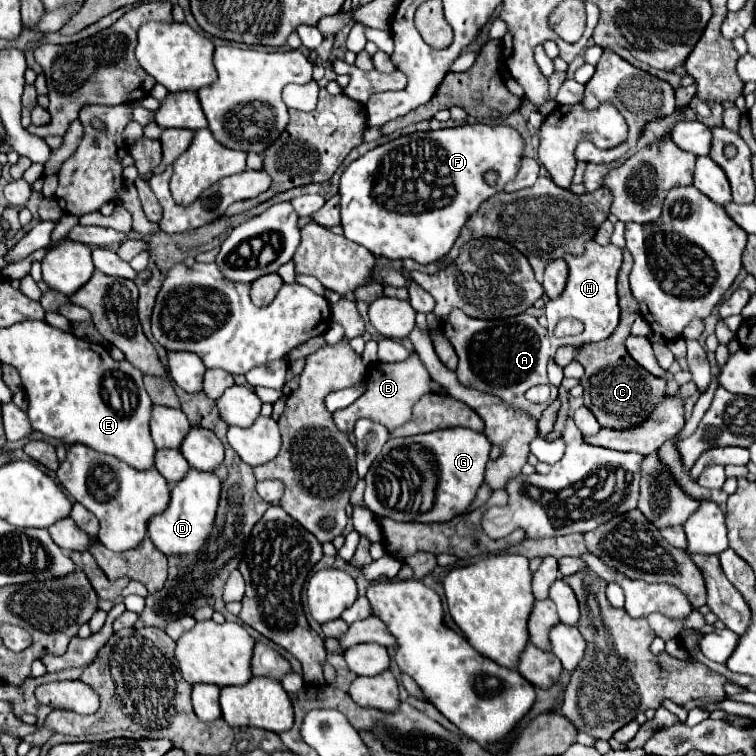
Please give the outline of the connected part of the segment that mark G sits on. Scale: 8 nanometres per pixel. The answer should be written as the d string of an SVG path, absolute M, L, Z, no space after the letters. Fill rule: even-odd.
M462 426L444 428L444 430L434 430L428 434L418 434L418 444L424 444L424 448L436 456L438 486L436 486L434 506L428 512L416 512L416 514L414 512L400 512L390 504L390 496L386 496L386 492L366 490L364 502L378 518L392 518L396 522L448 522L456 514L462 514L470 506L478 488L482 486L484 468L486 468L488 454L490 454L488 438L482 432L474 432L474 430L468 430Z

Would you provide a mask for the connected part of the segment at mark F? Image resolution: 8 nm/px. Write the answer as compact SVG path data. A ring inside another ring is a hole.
M466 124L466 126L460 126L460 128L444 128L444 130L434 130L434 132L416 132L416 134L408 134L408 136L400 136L396 140L390 140L382 146L376 146L374 150L366 152L364 156L360 156L358 160L354 160L342 174L340 178L340 188L338 188L338 194L340 194L340 208L342 208L342 228L344 228L344 236L364 248L368 248L372 254L376 256L384 256L388 260L404 260L404 258L412 258L420 264L428 264L428 262L436 262L440 260L442 256L446 256L452 248L452 244L456 242L458 234L460 234L460 228L466 224L466 220L478 210L478 206L488 200L490 196L494 196L496 192L500 192L504 188L504 184L508 180L512 180L516 176L516 172L520 170L520 160L522 160L522 152L524 152L524 140L522 136L510 128L510 126L486 126L486 124ZM414 156L428 156L428 158L420 158L416 164L412 162ZM488 170L496 170L498 174L498 180L496 184L488 184L484 180L484 174Z

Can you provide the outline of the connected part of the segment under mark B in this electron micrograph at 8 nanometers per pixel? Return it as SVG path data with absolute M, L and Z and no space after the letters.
M412 354L408 360L404 362L396 362L396 364L384 364L384 362L376 362L368 368L366 372L366 380L368 380L368 392L362 394L354 404L350 404L348 408L336 410L334 412L334 420L336 426L350 434L356 420L360 418L370 418L370 420L378 420L382 422L390 432L402 424L406 424L412 416L412 406L426 394L430 392L430 376L428 370L424 368L424 364L420 362L420 358L416 354Z

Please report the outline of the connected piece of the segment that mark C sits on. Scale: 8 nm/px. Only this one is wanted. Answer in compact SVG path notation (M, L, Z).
M624 248L624 262L618 274L618 298L619 306L622 308L618 328L608 340L596 344L580 344L574 356L574 360L578 360L584 366L584 376L580 380L584 388L584 406L594 412L598 424L604 428L630 428L644 422L652 412L652 408L666 394L664 378L656 378L650 372L644 372L644 368L640 368L640 364L636 364L624 348L624 340L630 336L630 326L640 316L636 298L632 296L628 284L630 268L632 268L632 254Z

